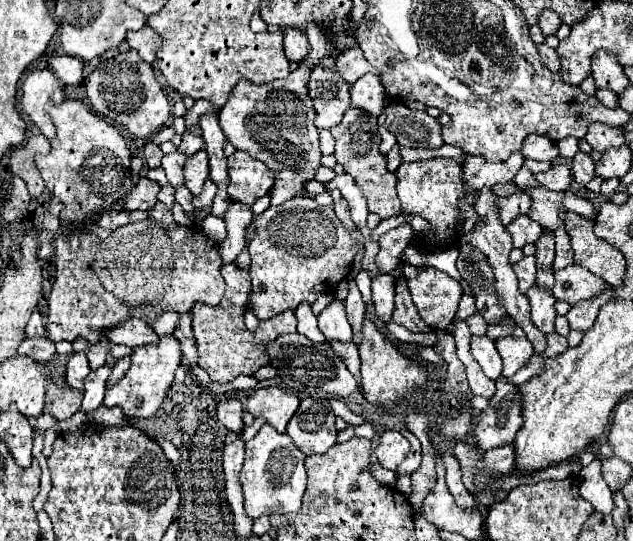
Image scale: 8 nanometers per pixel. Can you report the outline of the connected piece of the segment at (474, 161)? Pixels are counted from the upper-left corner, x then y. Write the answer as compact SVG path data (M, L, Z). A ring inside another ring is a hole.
M518 151L504 163L490 163L490 161L484 161L484 157L470 155L468 161L464 163L464 179L466 179L464 189L478 191L484 185L508 183L514 179L522 163L524 163L524 157Z

